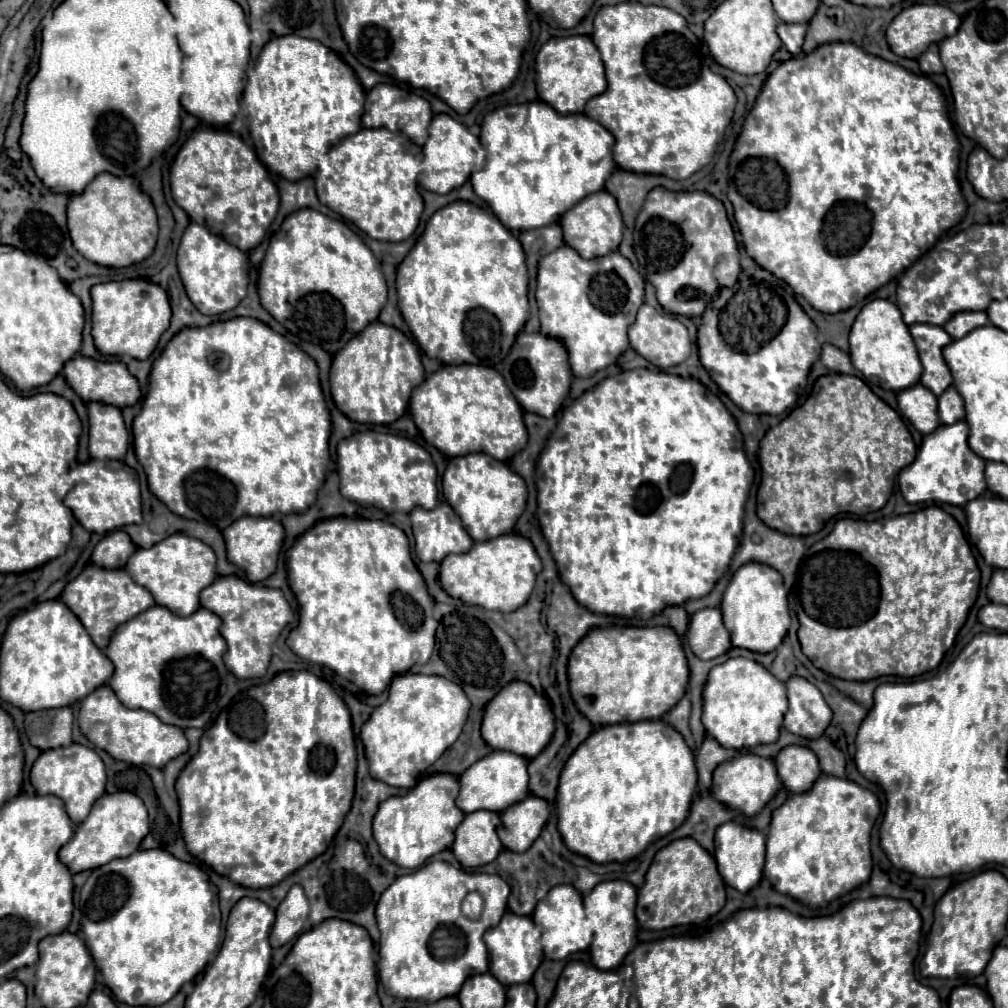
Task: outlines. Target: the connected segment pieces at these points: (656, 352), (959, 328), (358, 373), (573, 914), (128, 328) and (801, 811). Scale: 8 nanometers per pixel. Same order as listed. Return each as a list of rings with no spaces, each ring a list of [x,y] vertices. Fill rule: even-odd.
[[[642,305],[636,321],[630,325],[628,329],[628,337],[630,337],[630,345],[634,351],[638,351],[644,359],[648,359],[650,363],[654,363],[660,369],[666,367],[674,367],[678,363],[682,363],[688,355],[690,355],[690,339],[688,339],[688,329],[674,317],[666,317],[660,315],[654,307],[650,305]]]
[[[958,311],[958,313],[944,325],[944,329],[946,329],[952,337],[960,339],[960,337],[964,337],[968,331],[972,331],[972,329],[976,329],[976,327],[982,327],[982,325],[986,325],[986,323],[988,323],[988,315],[986,315],[984,311]]]
[[[380,321],[370,323],[360,335],[354,335],[336,355],[330,369],[330,389],[336,407],[352,421],[386,425],[402,417],[408,409],[410,393],[424,381],[424,365],[420,361],[420,351],[414,341],[410,341],[402,331]]]
[[[556,885],[548,895],[538,901],[534,915],[531,915],[536,927],[542,931],[542,947],[546,959],[564,959],[570,953],[588,950],[594,941],[594,927],[584,911],[584,897],[572,885]]]
[[[124,279],[98,283],[90,289],[92,295],[92,337],[104,355],[130,355],[134,359],[146,359],[158,345],[160,335],[170,325],[170,301],[168,293],[146,279]]]
[[[824,775],[820,779],[816,779],[816,783],[804,791],[804,793],[792,793],[784,805],[780,805],[778,809],[774,809],[772,813],[772,821],[770,821],[770,831],[768,831],[768,839],[766,839],[766,865],[764,865],[764,877],[770,879],[770,883],[774,885],[776,891],[780,893],[786,893],[806,905],[812,905],[812,907],[818,907],[818,905],[826,905],[830,903],[834,897],[840,897],[856,887],[860,887],[862,883],[868,881],[870,877],[870,871],[872,871],[872,857],[870,857],[870,831],[876,823],[876,817],[880,815],[880,801],[876,797],[876,793],[860,787],[858,783],[850,781],[850,779],[840,779],[840,777],[834,777],[834,775]]]

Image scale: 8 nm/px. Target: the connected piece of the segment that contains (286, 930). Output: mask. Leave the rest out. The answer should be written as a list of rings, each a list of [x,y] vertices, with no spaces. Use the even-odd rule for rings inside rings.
[[[294,885],[288,891],[286,899],[276,909],[276,921],[270,933],[272,947],[282,947],[292,937],[300,935],[308,919],[308,913],[310,913],[308,897],[304,895],[304,889],[300,885]]]

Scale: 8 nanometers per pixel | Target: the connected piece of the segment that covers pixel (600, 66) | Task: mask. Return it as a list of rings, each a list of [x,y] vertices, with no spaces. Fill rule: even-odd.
[[[588,35],[548,39],[536,55],[536,87],[538,97],[562,115],[582,113],[586,101],[606,89],[604,63],[592,39]]]

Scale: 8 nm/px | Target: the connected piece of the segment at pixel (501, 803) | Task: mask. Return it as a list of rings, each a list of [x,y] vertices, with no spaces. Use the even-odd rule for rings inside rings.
[[[492,751],[486,757],[478,759],[474,765],[470,765],[460,775],[460,795],[456,799],[456,805],[464,813],[488,809],[488,811],[504,811],[504,807],[510,807],[512,803],[524,799],[528,795],[528,761],[520,755],[512,755],[510,751]]]

